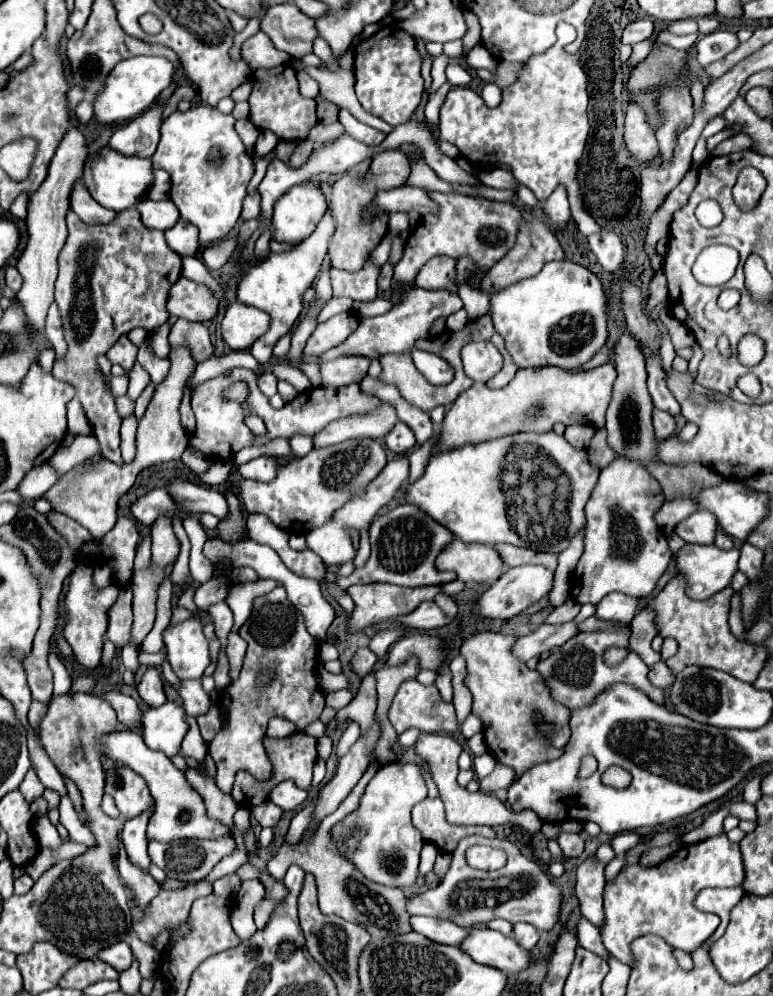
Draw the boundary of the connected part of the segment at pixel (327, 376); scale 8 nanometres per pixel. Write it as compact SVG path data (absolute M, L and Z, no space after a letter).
M344 356L320 366L322 372L322 386L348 386L358 384L368 374L370 360Z

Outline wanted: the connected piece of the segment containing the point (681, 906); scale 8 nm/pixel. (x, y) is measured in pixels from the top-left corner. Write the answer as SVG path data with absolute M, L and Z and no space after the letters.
M726 834L718 836L718 838L702 840L698 844L685 845L672 856L672 860L662 862L652 868L644 868L640 864L624 866L612 882L606 882L606 888L604 888L604 912L606 912L606 924L602 928L604 946L608 948L608 952L612 956L616 956L616 960L620 960L622 964L628 964L630 968L634 966L634 956L630 952L630 944L638 936L646 936L646 934L656 934L656 936L664 938L666 942L670 942L674 948L680 948L680 950L692 954L698 946L704 944L704 940L720 924L720 918L716 914L706 914L706 912L696 910L694 898L704 888L742 887L742 870L744 870L744 864L742 864L740 846L736 844L736 848L734 848L730 844L730 840L726 838Z

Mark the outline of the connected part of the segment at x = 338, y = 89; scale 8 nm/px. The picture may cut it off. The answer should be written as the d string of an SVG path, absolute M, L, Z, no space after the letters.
M298 61L294 64L294 68L296 71L304 70L309 76L312 76L320 84L320 96L324 96L328 102L334 102L340 108L348 108L360 122L364 122L384 134L388 134L392 130L386 122L382 122L378 118L374 118L372 114L368 114L366 110L362 110L362 106L354 94L354 74L352 72L338 70L338 72L330 74L328 70L304 67Z

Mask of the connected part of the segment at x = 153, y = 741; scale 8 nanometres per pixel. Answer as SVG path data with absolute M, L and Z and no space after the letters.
M166 702L160 707L148 708L142 714L142 736L144 742L148 744L150 750L160 750L168 758L174 758L176 754L180 754L180 744L182 744L186 732L188 732L188 722L186 722L184 708L178 706L176 702Z

